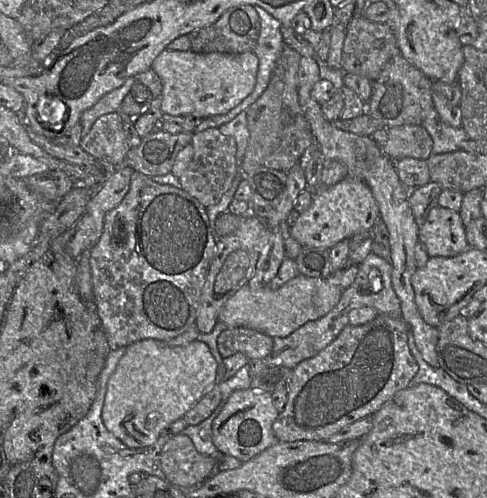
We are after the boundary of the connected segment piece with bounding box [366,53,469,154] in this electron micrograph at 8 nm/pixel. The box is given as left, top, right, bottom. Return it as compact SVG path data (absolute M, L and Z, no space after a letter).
M398 53L384 65L380 76L373 83L366 112L381 120L386 128L410 124L422 126L432 138L432 154L457 151L461 142L468 140L469 137L462 126L455 128L441 121L432 101L433 82L434 80Z

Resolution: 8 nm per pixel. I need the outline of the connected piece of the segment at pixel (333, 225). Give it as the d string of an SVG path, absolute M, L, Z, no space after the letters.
M315 142L303 153L300 160L312 192L312 203L302 213L297 214L290 226L291 236L302 246L331 249L344 239L371 230L379 218L379 207L367 184L360 179L347 176L337 184L325 187L321 185L321 173L325 158Z

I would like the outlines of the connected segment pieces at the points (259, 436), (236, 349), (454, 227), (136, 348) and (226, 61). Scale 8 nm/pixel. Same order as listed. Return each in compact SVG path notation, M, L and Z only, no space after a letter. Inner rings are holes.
M251 388L235 390L212 422L213 444L221 454L246 462L276 442L272 424L278 414L271 393Z
M244 327L224 329L217 339L222 358L243 353L248 359L264 359L273 347L273 338Z
M440 206L430 209L425 220L420 223L418 239L424 244L429 257L453 257L469 248L459 212Z
M143 339L128 345L107 383L102 408L104 425L130 448L143 448L154 444L161 435L168 433L167 428L172 422L182 418L206 391L218 382L217 366L207 344L197 339L183 346L169 346L166 342L154 339ZM151 412L158 413L159 419L152 429L147 429L146 420Z
M165 48L156 57L151 69L162 81L163 114L204 119L226 114L251 94L255 88L258 66L258 58L252 51L239 54L197 53Z

